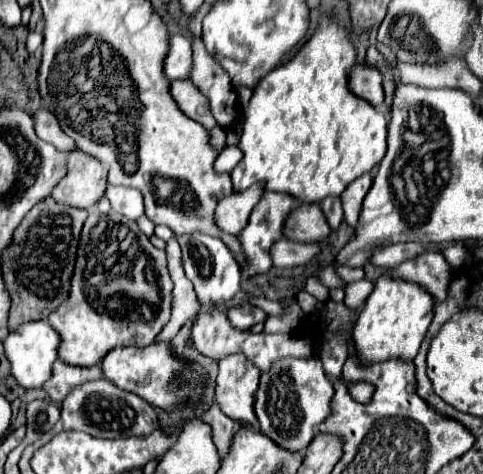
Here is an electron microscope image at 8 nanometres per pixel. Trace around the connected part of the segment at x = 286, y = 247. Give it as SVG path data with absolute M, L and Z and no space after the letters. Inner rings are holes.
M283 237L281 241L277 241L277 245L273 245L271 257L277 269L291 269L309 263L315 255L319 255L319 251L321 243L299 243Z

